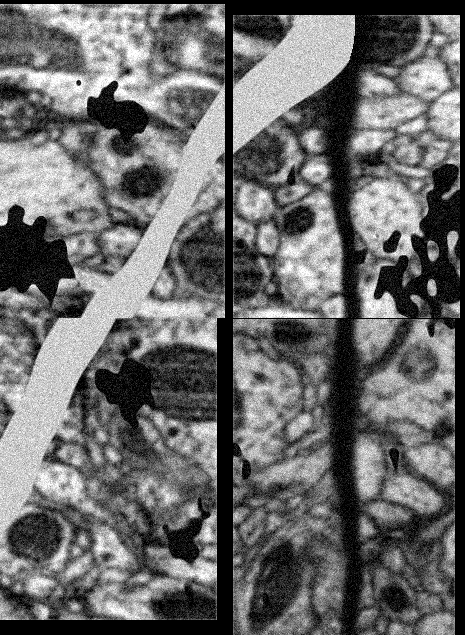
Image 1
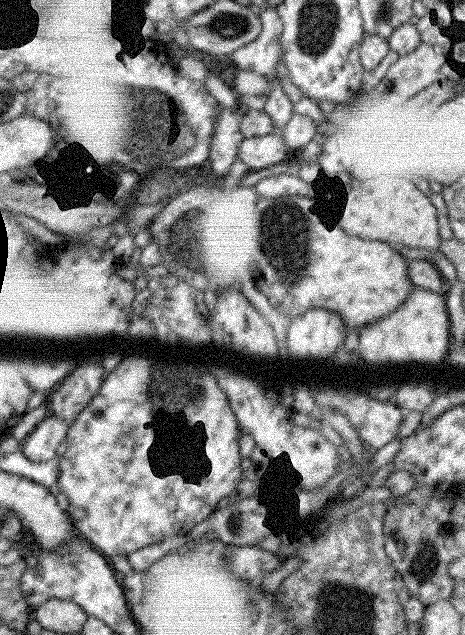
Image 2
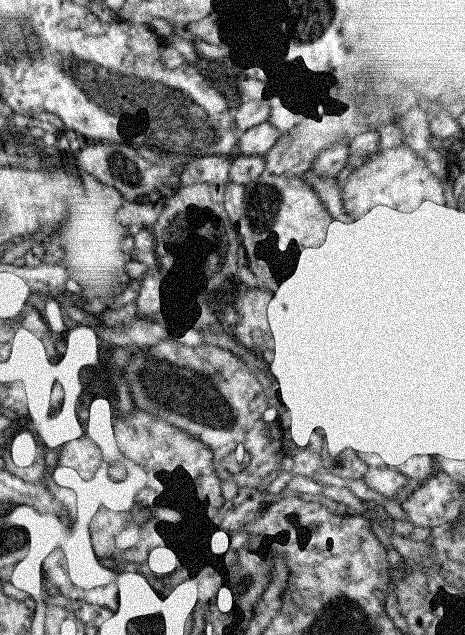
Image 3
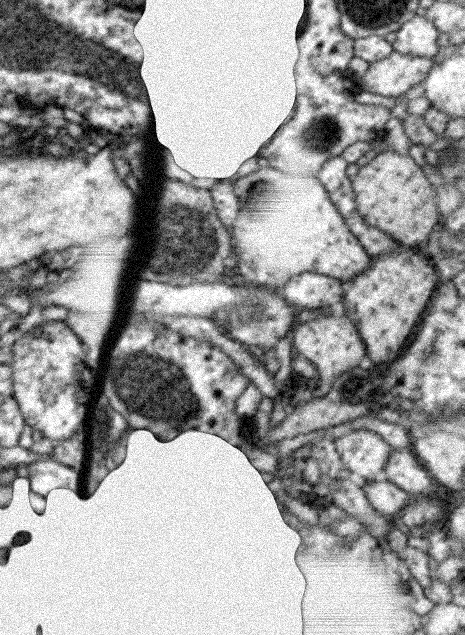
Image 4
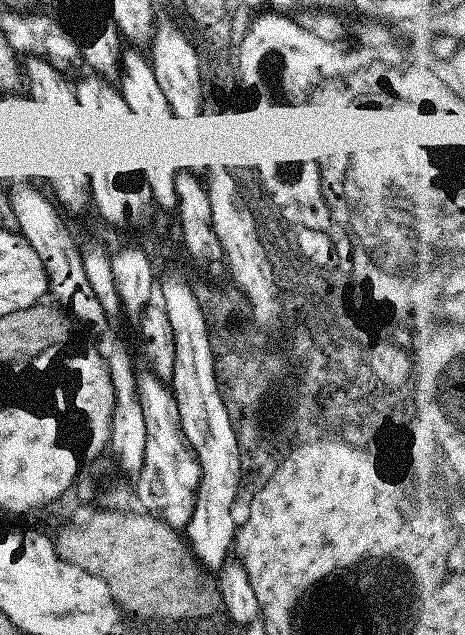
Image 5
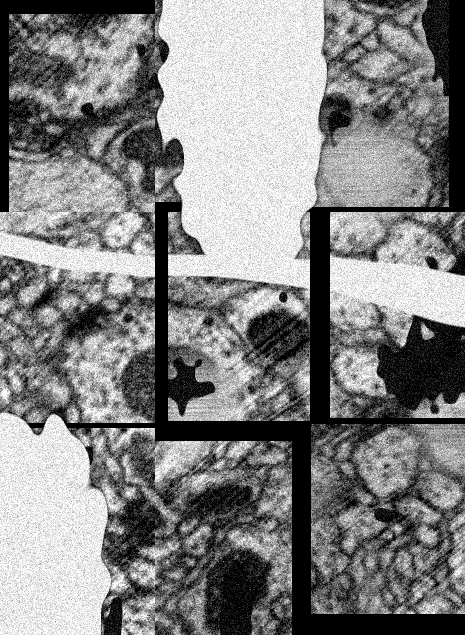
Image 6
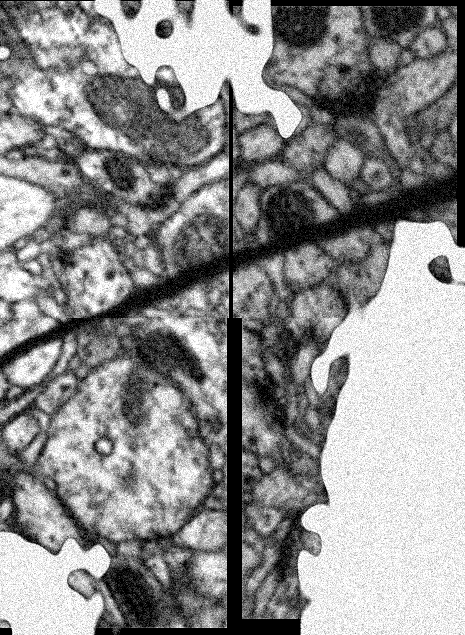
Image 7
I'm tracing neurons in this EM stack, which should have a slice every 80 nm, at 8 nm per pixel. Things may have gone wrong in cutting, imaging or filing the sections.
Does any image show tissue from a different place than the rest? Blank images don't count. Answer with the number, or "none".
5

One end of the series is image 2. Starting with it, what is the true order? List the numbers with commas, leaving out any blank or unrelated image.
2, 7, 3, 4, 1, 6

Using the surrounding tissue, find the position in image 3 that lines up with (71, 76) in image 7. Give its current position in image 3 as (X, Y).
(70, 63)

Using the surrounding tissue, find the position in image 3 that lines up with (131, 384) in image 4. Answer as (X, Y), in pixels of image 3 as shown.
(152, 385)

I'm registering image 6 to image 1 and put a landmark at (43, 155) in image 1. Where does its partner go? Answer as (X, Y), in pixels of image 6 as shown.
(60, 168)

